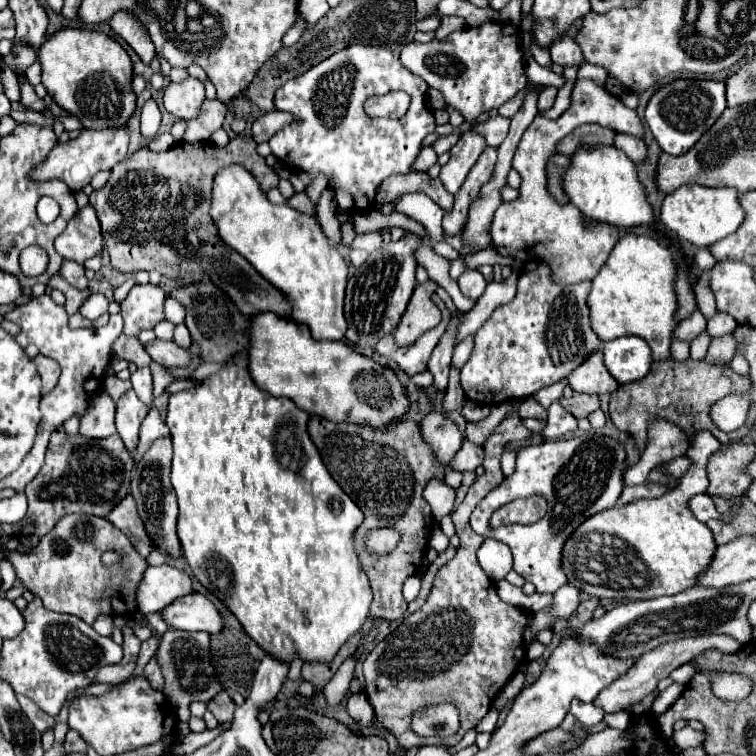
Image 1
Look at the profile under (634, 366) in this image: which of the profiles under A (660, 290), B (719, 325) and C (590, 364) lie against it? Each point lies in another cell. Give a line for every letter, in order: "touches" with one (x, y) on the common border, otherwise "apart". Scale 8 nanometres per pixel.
A: touches (637, 336)
B: apart
C: touches (607, 368)

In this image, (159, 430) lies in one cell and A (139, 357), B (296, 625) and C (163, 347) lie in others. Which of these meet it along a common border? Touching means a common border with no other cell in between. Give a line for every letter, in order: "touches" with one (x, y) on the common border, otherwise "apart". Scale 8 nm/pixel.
A: apart
B: touches (168, 427)
C: apart

